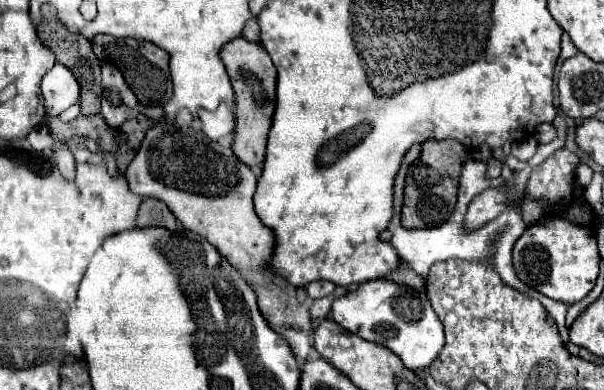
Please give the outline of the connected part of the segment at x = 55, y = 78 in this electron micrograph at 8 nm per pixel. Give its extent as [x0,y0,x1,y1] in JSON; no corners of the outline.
[42,64,80,116]

